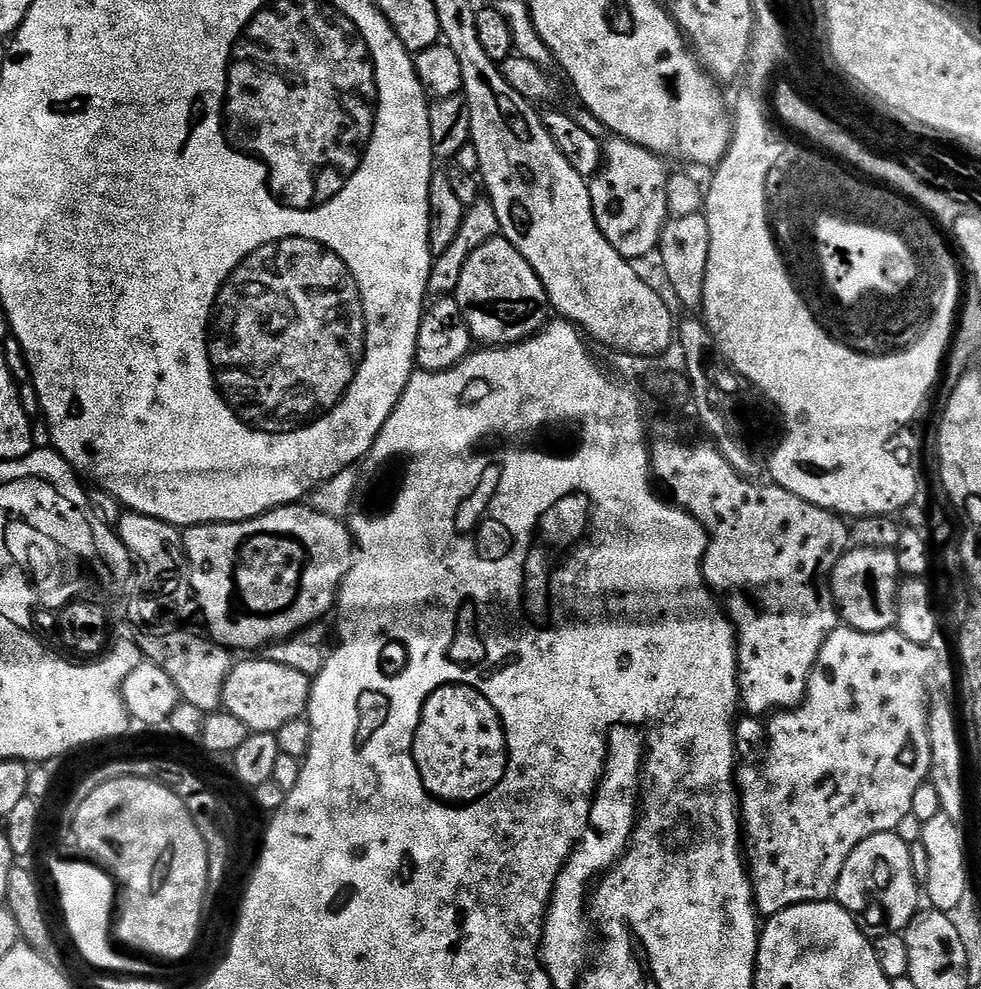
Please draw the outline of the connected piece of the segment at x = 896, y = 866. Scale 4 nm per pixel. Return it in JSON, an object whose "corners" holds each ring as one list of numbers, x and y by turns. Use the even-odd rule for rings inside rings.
{"corners":[[896,832,866,838,866,842,846,858,846,866,842,866,842,874,836,883,834,900,856,918,856,925,869,938,891,932,903,933,922,908,922,888,911,870,909,845,902,842]]}

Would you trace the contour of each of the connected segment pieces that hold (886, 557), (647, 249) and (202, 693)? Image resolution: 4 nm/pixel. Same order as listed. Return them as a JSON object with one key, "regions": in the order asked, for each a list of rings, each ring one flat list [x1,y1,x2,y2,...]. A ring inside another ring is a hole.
{"regions":[[[849,547,842,559,834,566,830,577,832,598,836,601,839,619,854,630,881,632,896,627,896,599,900,589,898,558,893,549]],[[612,138,603,145,600,171,591,177,588,189,594,206,598,230,622,254,622,258,640,262,643,256,657,251,660,235,670,219,668,180,670,168,656,153,629,140],[612,140,612,141,611,141],[609,143,609,144,608,144]],[[164,630,161,636,144,636,139,637,140,650,145,661,162,666,166,674,170,674,170,682,178,686,178,694,181,701,190,706,198,706,198,710,204,713,221,711,224,703,224,687,234,663,233,653,224,645,219,644,217,640,212,639,207,634,199,636,196,632,170,632,174,630]]]}

